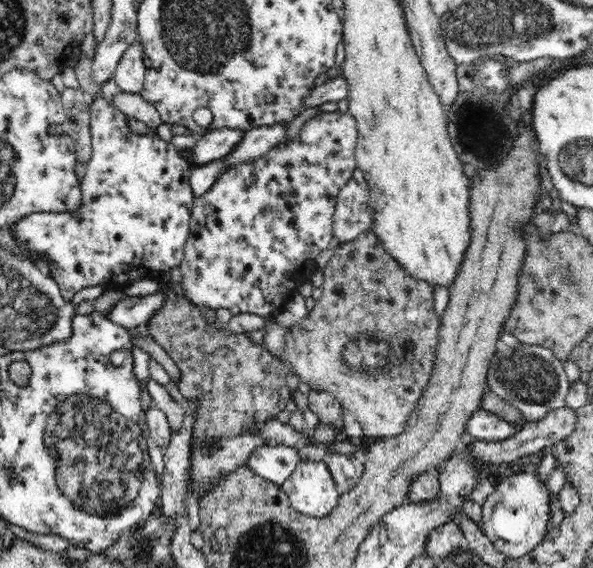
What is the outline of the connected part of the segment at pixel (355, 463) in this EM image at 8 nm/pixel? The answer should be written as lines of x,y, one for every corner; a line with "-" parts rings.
329,454
325,459
340,494
347,493
364,472
363,458
355,455

